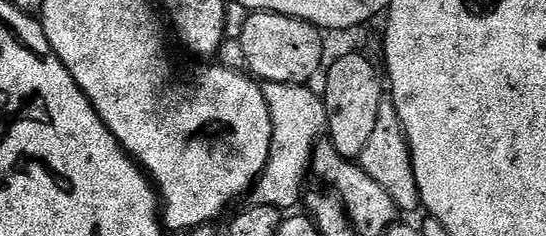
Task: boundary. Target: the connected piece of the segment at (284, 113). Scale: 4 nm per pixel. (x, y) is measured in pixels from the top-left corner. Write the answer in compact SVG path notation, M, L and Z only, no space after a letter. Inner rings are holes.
M304 84L264 85L273 123L273 145L269 151L269 160L251 189L253 204L293 210L296 204L298 207L302 203L305 175L308 177L311 172L313 148L322 139L329 123L324 99L318 93L316 96L311 89Z

